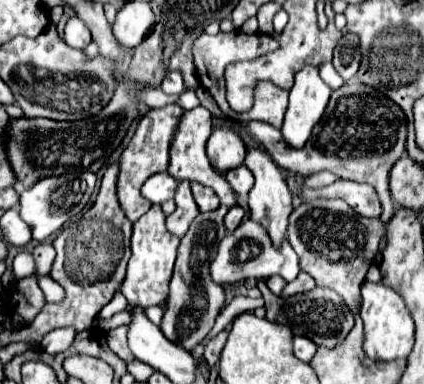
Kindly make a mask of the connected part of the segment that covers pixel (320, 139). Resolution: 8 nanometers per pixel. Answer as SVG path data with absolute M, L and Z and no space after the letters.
M350 79L340 89L336 89L322 121L314 127L310 141L302 149L286 149L286 145L282 145L282 133L262 121L242 121L242 127L282 169L300 175L332 171L338 177L374 185L384 207L384 217L380 219L384 225L392 219L394 203L388 191L388 173L392 165L406 155L406 117L402 109L394 105L394 101L382 97L376 89L362 85L356 79Z

